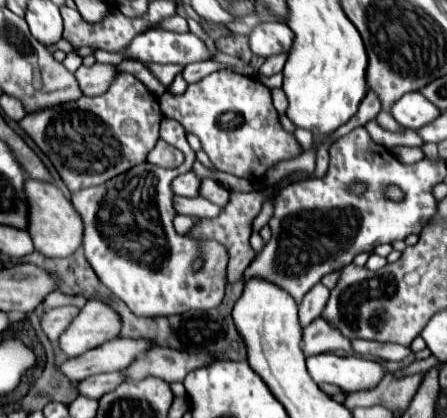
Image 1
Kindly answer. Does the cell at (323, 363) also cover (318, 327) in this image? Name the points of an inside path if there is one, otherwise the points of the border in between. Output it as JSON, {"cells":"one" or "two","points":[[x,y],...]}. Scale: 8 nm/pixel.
{"cells":"two","points":[[306,356],[310,357],[318,354],[325,354],[328,352],[337,354],[342,353],[345,355],[354,354]]}

